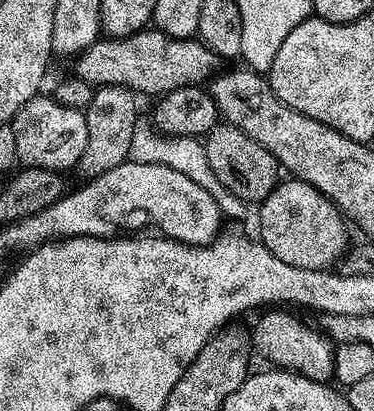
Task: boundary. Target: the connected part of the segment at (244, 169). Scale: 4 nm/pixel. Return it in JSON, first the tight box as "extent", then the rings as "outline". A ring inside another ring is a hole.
{"extent":[203,122,279,202],"outline":[[[219,122],[210,132],[205,133],[203,143],[208,159],[208,165],[214,170],[215,175],[227,190],[248,202],[260,202],[274,192],[279,183],[279,165],[277,159],[251,134],[243,134],[233,124]]]}

